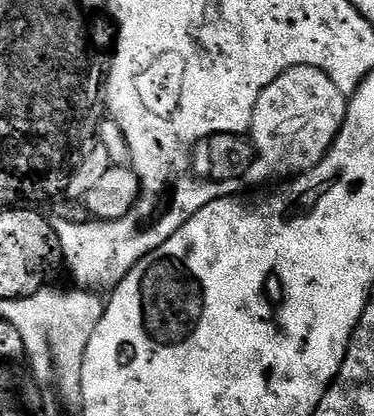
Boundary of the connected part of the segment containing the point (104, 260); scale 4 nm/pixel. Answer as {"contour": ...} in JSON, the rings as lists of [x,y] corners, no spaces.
{"contour":[[[145,195],[145,203],[141,203],[141,207],[131,208],[118,219],[88,221],[81,224],[60,220],[55,231],[55,243],[60,254],[61,251],[65,254],[74,277],[81,282],[78,284],[89,289],[116,287],[140,259],[147,257],[147,253],[159,249],[159,245],[163,245],[167,237],[174,235],[185,224],[181,215],[165,215],[161,223],[153,223],[153,227],[145,227],[145,231],[141,231],[141,215],[149,215],[149,211],[153,211],[153,199],[157,199],[157,195]]]}

